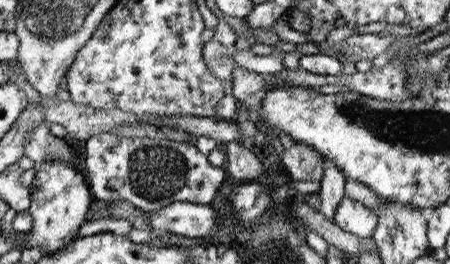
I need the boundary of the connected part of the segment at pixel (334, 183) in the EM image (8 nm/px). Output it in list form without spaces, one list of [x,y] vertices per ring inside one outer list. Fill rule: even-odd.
[[[323,158],[323,172],[321,172],[320,187],[317,191],[321,200],[318,211],[326,218],[330,226],[335,225],[332,222],[333,216],[344,196],[344,179],[341,170],[333,164],[333,160]]]

